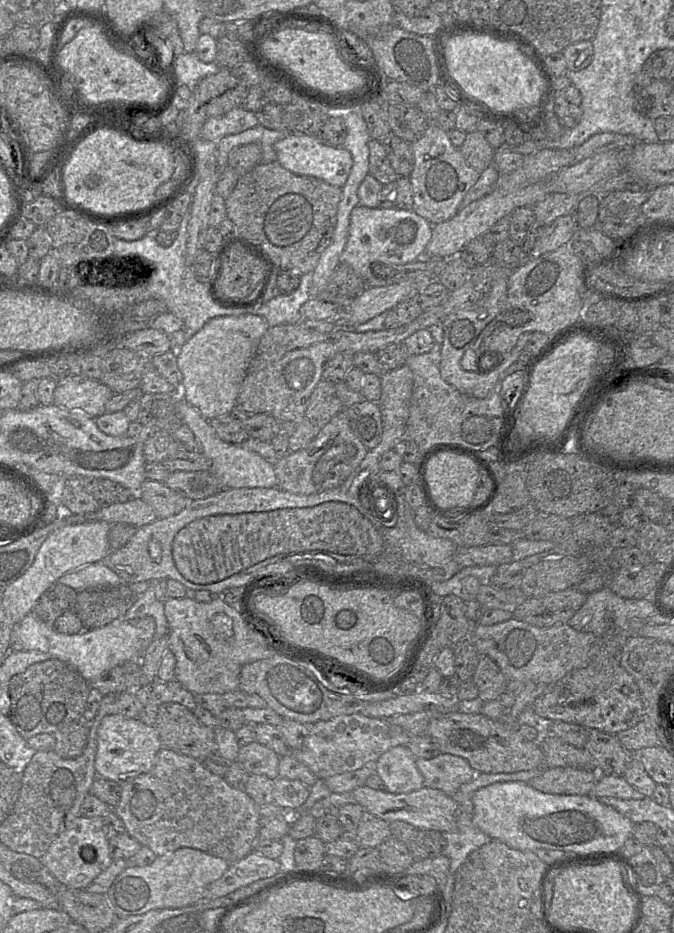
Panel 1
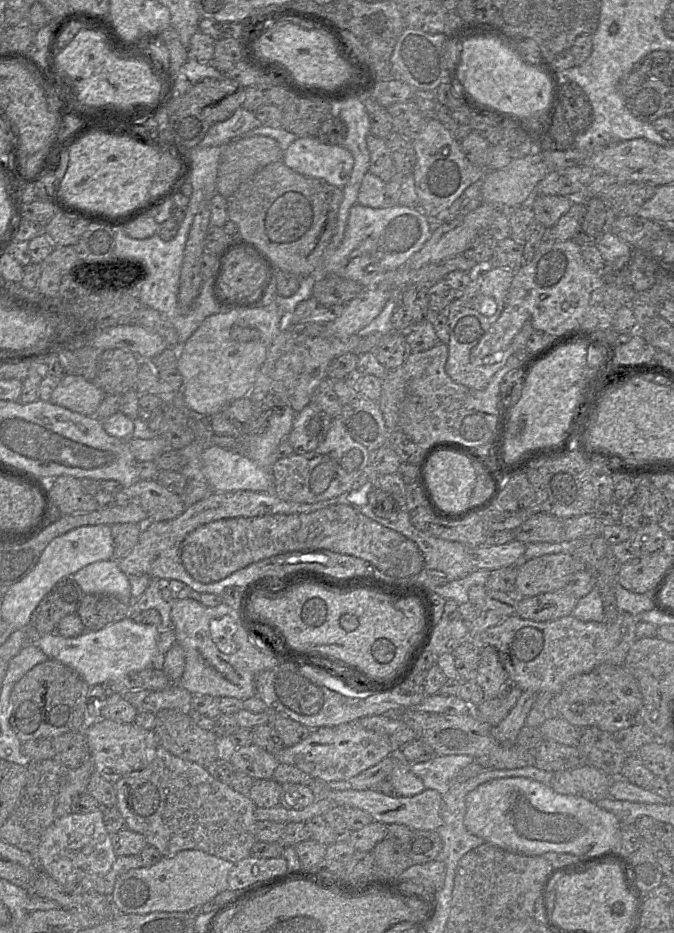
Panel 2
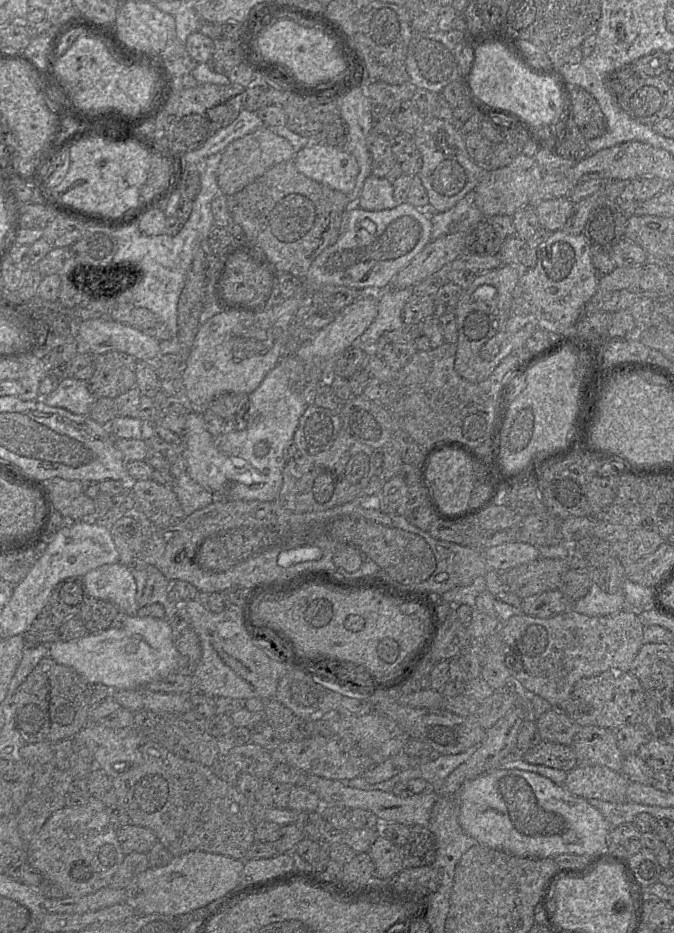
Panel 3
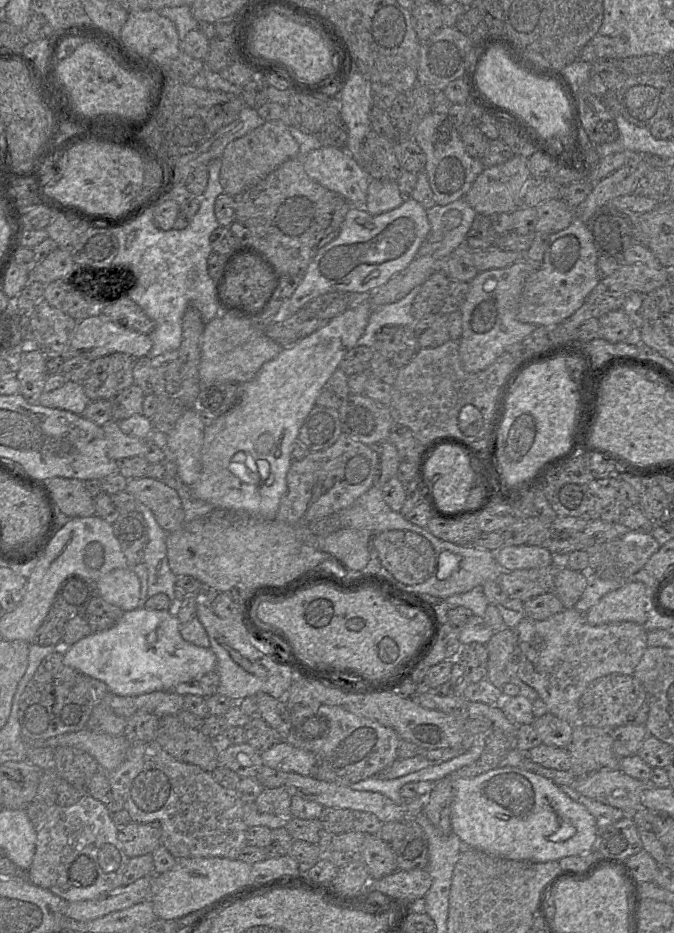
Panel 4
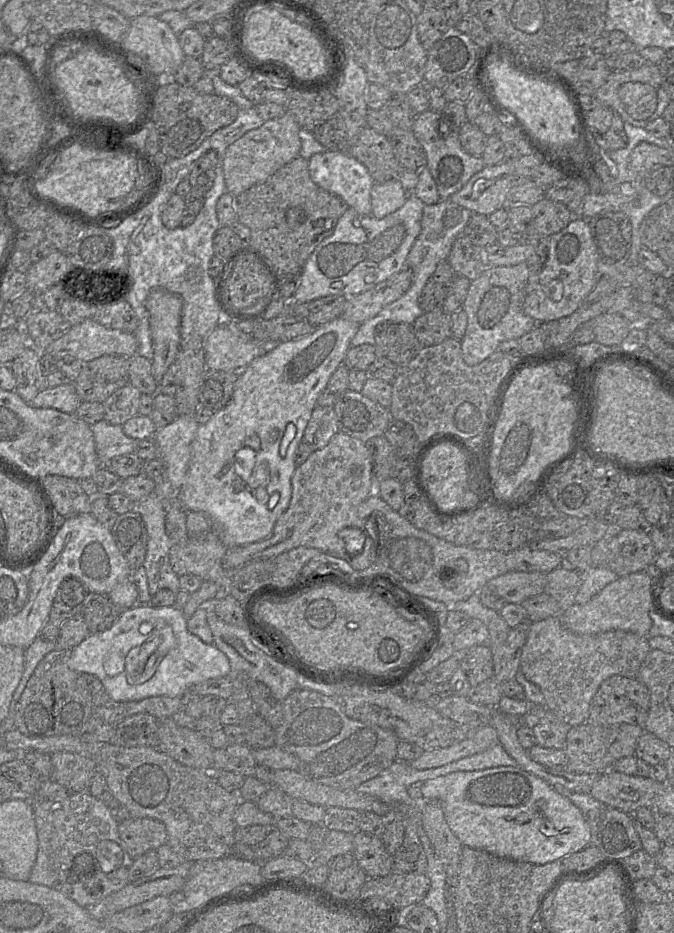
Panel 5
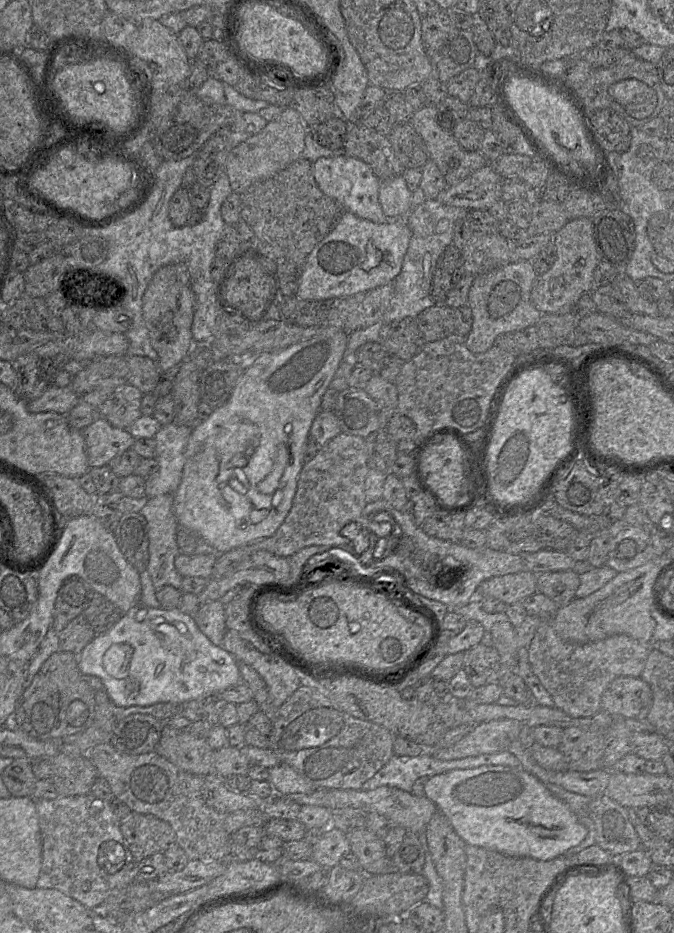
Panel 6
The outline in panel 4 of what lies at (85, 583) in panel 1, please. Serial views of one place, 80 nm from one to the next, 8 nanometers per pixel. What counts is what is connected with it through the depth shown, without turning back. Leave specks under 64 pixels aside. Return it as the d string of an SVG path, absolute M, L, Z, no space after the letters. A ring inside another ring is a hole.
M129 566L115 569L95 583L96 594L125 612L141 606L140 589L140 580Z

